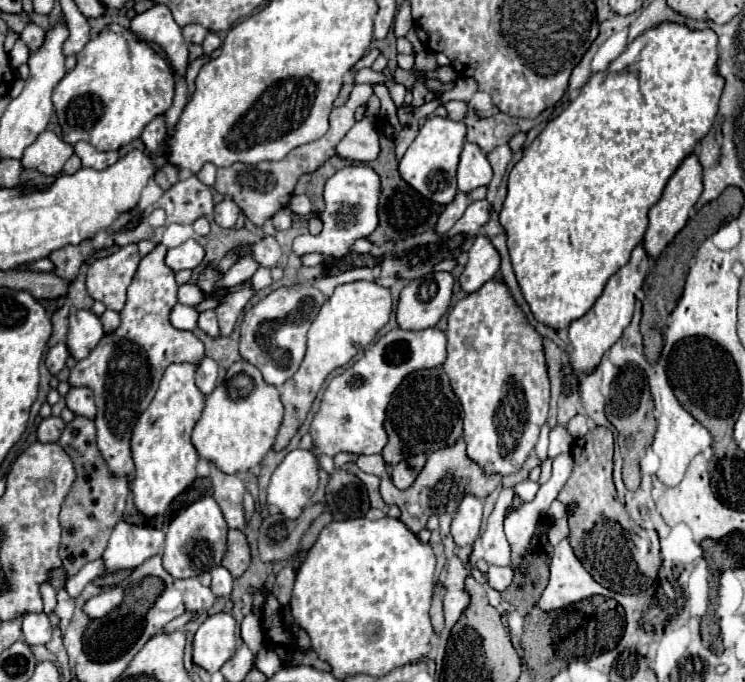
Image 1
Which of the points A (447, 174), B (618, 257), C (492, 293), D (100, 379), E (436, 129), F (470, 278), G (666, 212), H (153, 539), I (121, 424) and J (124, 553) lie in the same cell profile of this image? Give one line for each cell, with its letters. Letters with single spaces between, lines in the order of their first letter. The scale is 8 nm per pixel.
A E
B
C
D I
F
G
H J

